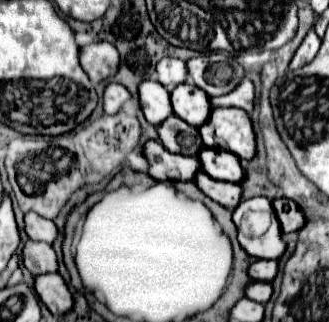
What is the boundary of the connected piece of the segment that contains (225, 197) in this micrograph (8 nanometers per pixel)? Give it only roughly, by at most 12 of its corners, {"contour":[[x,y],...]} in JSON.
{"contour":[[203,171],[195,185],[223,207],[235,207],[241,199],[237,183],[215,181]]}

